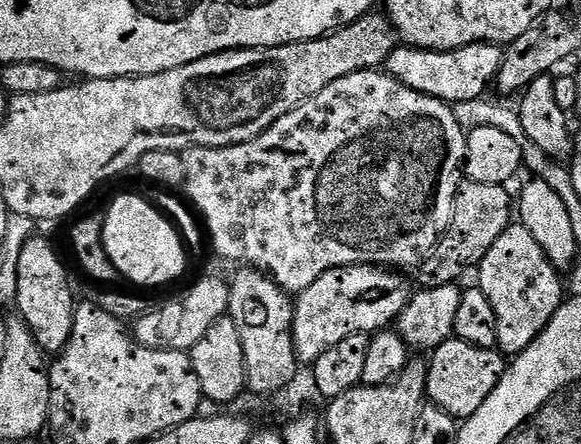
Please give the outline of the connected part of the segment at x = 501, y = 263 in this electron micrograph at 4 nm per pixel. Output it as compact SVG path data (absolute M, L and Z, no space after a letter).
M511 223L492 243L492 251L484 255L482 264L477 266L477 288L488 295L492 311L496 311L496 335L498 349L506 355L522 353L548 327L552 315L562 306L562 281L559 270L540 251L540 243L528 235L521 223Z

